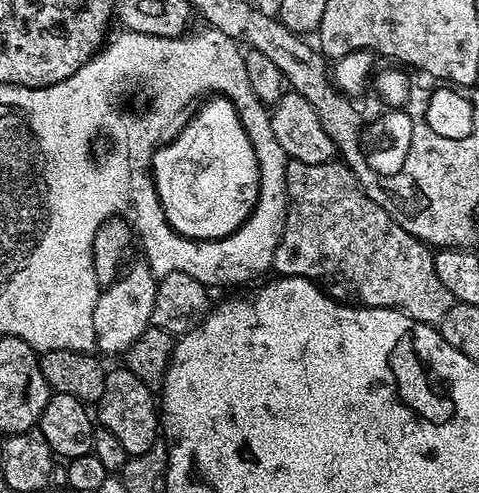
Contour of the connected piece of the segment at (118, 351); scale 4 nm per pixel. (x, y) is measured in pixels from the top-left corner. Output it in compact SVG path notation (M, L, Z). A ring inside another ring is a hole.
M138 261L119 275L108 287L102 288L95 296L93 309L93 333L96 348L107 355L122 356L151 326L153 301L159 288L157 277L151 272L146 261Z

